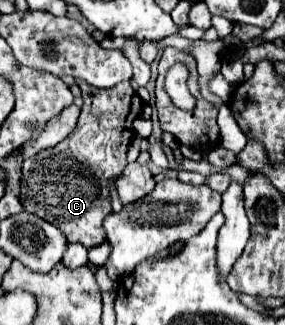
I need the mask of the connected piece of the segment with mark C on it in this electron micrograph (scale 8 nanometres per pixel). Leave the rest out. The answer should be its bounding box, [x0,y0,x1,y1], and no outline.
[21,79,143,249]

